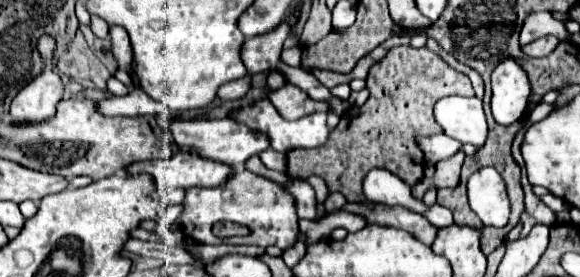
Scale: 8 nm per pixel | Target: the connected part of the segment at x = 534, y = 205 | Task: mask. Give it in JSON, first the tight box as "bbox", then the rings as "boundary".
{"bbox":[506,171,556,241],"boundary":[[[522,171],[522,175],[520,175],[520,183],[522,183],[522,189],[524,189],[524,213],[520,215],[518,225],[508,233],[506,241],[514,241],[514,239],[520,239],[520,237],[526,237],[534,223],[554,225],[556,221],[555,213],[551,209],[548,209],[548,207],[532,193],[530,183],[528,183],[524,171]]]}

